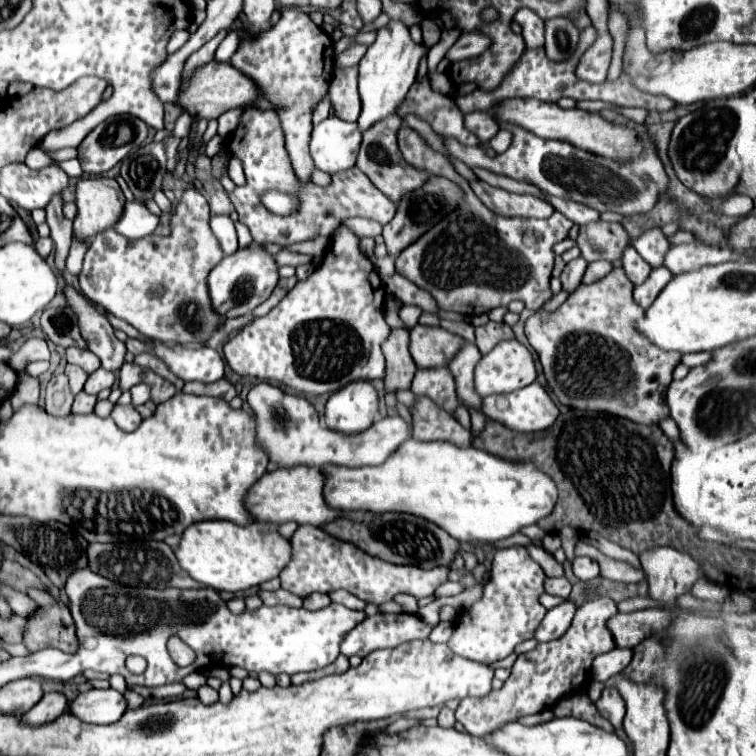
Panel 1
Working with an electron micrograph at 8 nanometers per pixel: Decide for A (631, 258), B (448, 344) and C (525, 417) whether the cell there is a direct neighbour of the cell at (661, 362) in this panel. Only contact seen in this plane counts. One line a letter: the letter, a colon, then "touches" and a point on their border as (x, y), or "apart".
A: touches (627, 276)
B: apart
C: touches (550, 392)

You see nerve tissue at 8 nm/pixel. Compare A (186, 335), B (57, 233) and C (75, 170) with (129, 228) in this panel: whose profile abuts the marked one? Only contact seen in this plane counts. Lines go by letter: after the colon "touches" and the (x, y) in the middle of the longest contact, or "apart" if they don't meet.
A: touches (130, 238)
B: apart
C: apart

